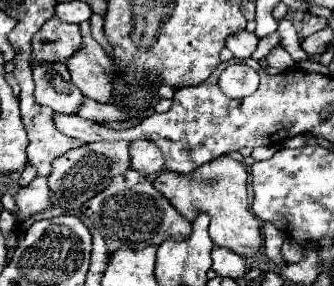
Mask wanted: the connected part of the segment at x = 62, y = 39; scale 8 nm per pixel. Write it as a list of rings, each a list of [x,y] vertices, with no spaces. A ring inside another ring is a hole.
[[[53,16],[33,38],[31,64],[65,64],[81,46],[83,36],[79,24],[65,24]]]

